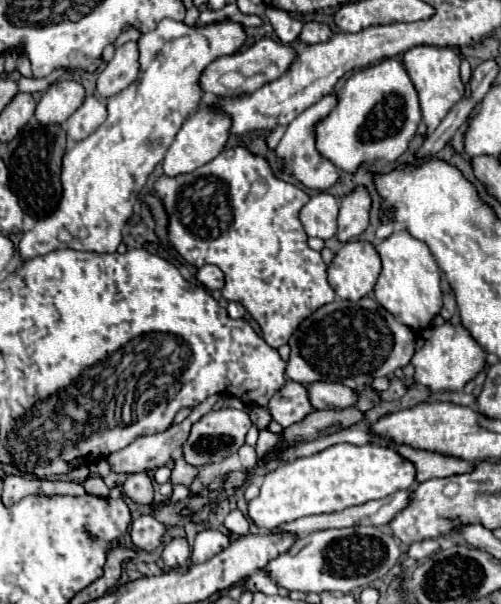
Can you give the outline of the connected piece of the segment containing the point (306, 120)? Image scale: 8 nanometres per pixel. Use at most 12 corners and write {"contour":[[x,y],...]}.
{"contour":[[334,95],[298,115],[276,147],[284,171],[308,189],[330,189],[338,169],[314,147],[314,123]]}

